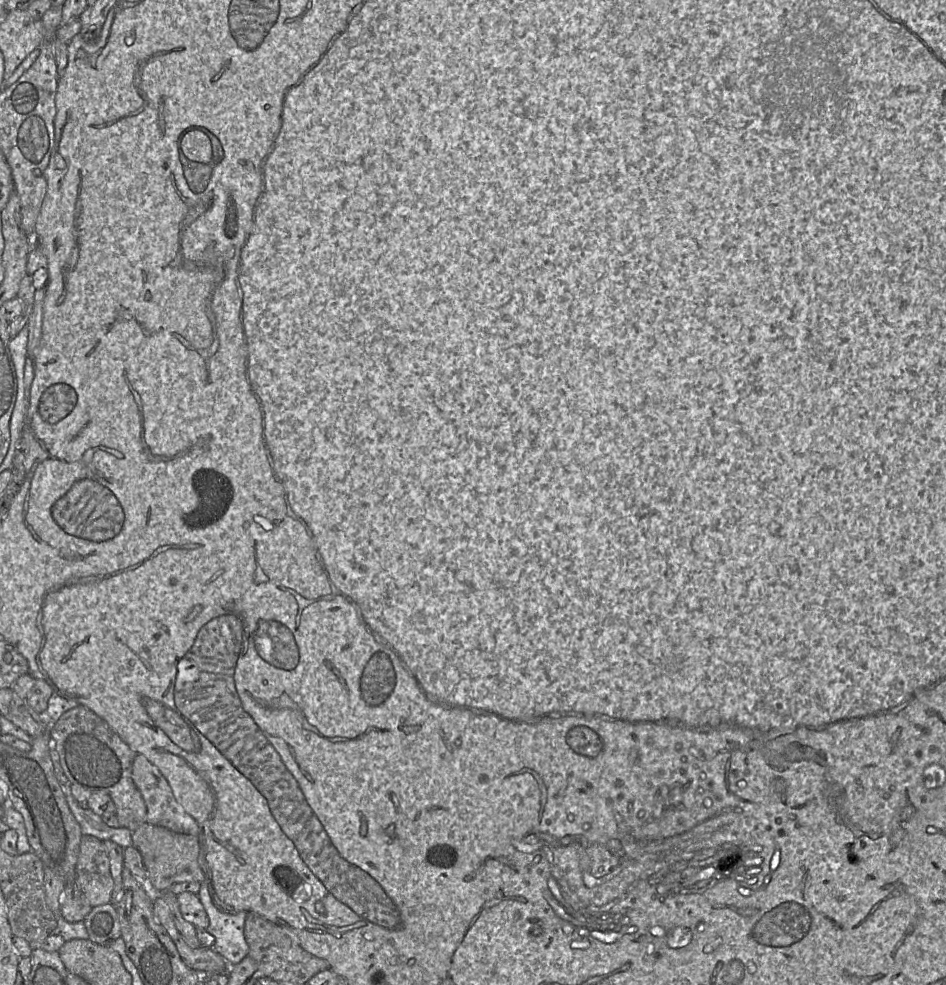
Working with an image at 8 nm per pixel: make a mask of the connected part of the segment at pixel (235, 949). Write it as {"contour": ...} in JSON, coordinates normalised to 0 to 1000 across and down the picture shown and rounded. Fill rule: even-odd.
{"contour":[[[212,895],[208,908],[221,932],[219,946],[227,952],[225,963],[233,969],[243,981],[257,975],[263,966],[263,960],[258,950],[260,925],[249,928],[240,928],[233,925],[224,916],[220,899]]]}

